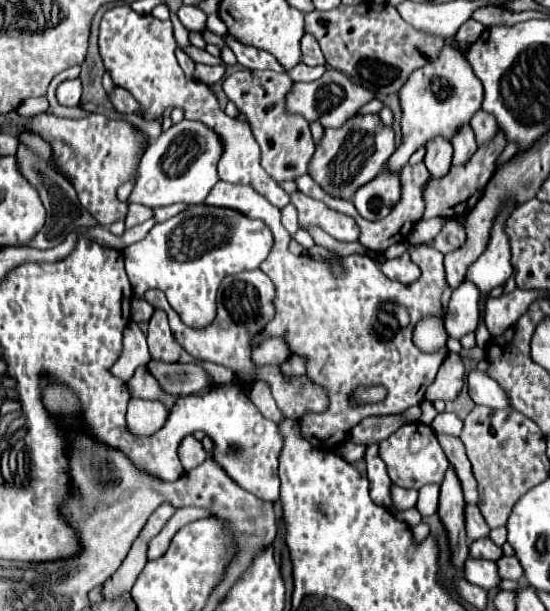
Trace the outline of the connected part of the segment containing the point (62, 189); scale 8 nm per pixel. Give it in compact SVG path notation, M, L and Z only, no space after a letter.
M18 144L18 150L16 150L16 166L20 170L20 174L26 178L26 182L30 186L34 186L42 198L42 204L48 212L48 218L46 218L46 224L44 228L24 246L28 248L38 248L38 250L48 250L48 248L54 248L58 246L60 242L66 240L66 234L70 234L74 228L80 228L80 226L96 226L98 222L92 218L92 214L82 208L82 204L78 202L78 196L74 194L72 186L58 174L54 172L36 152L32 152L28 146L24 144Z

